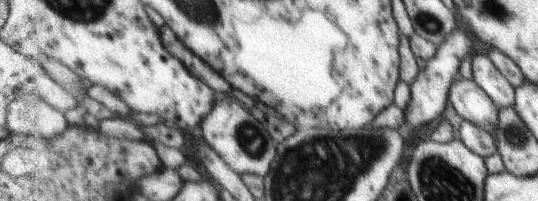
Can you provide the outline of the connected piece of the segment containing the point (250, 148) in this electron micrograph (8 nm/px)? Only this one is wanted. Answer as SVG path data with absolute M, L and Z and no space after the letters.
M231 93L222 94L215 101L214 107L200 126L205 140L241 175L248 172L265 177L271 171L278 155L277 141L251 110L240 105L240 101L236 101Z

